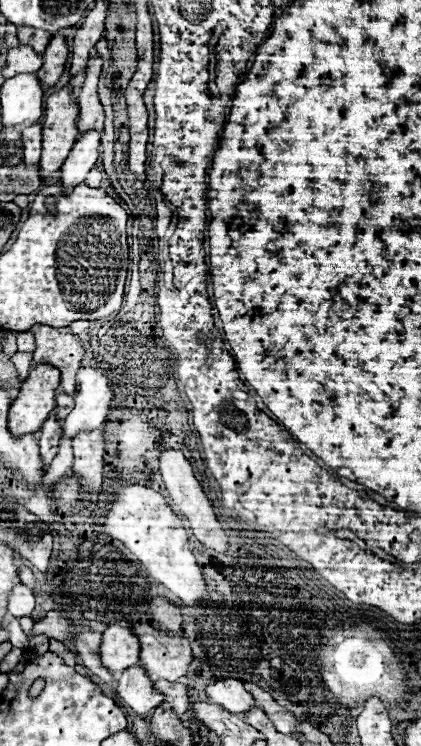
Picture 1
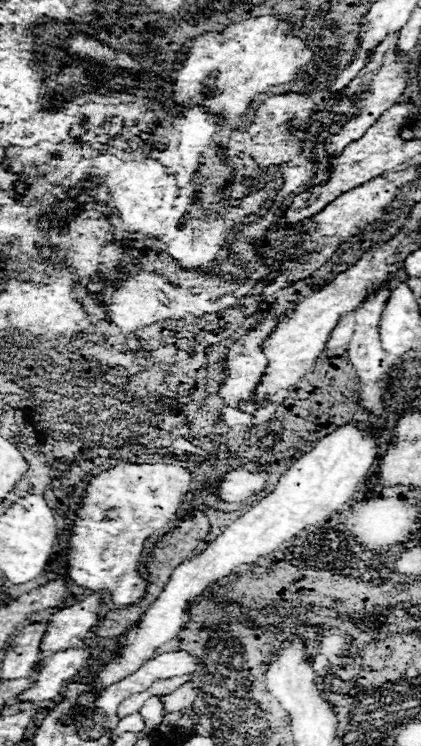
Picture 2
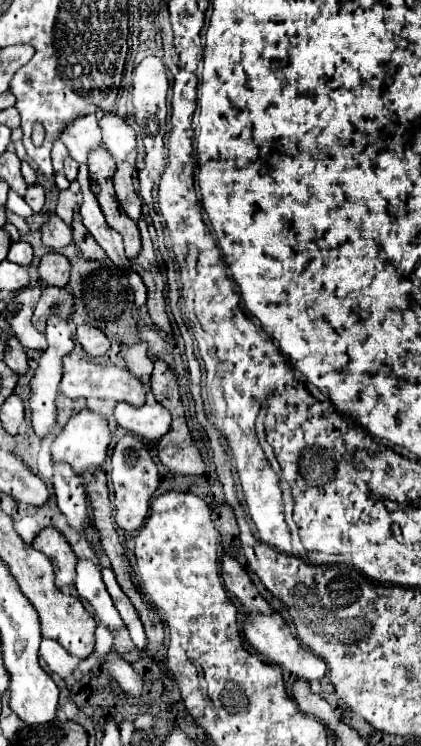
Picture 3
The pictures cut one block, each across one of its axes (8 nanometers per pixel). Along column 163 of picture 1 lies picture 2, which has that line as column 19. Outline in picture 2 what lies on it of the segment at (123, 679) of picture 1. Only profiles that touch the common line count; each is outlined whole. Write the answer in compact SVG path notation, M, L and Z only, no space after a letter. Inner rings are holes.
M74 648L58 654L48 654L42 658L40 670L36 670L34 686L24 690L18 700L20 702L40 702L54 700L58 702L62 696L62 688L86 666L90 658L88 648Z

